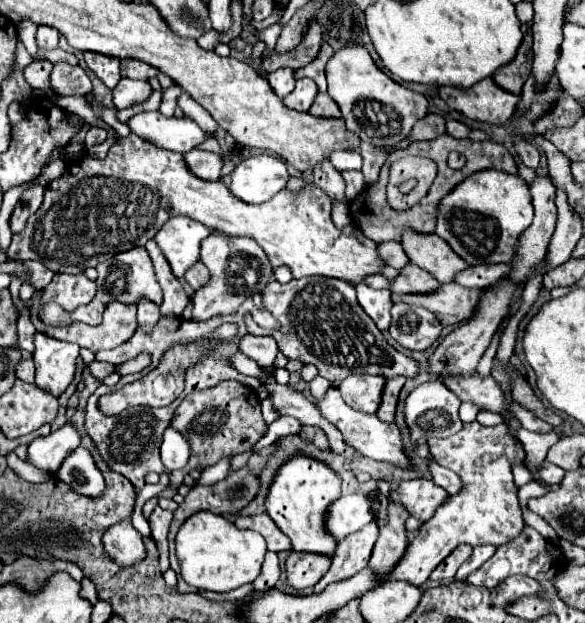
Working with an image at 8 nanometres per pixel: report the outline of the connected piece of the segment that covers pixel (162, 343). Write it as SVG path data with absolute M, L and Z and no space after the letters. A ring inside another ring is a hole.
M163 316L163 318L159 320L159 326L155 326L155 330L153 330L151 334L139 334L139 332L135 332L133 338L127 340L125 344L121 344L121 346L117 346L117 348L113 348L113 350L101 350L99 354L95 354L95 358L97 358L97 360L105 360L105 362L127 362L127 360L131 360L133 356L137 356L137 354L143 352L143 350L147 350L147 352L153 354L153 362L151 362L147 368L141 372L129 374L129 376L121 376L121 380L119 380L119 382L115 384L115 388L113 388L113 390L117 390L117 388L125 386L127 382L133 382L133 380L140 379L149 371L156 368L161 360L161 356L169 350L169 346L175 346L175 344L187 346L187 344L199 342L199 340L203 340L203 338L211 338L211 334L215 332L215 328L221 326L223 322L225 322L225 316L213 316L213 318L207 320L207 322L193 322L193 320L179 320L179 318Z

